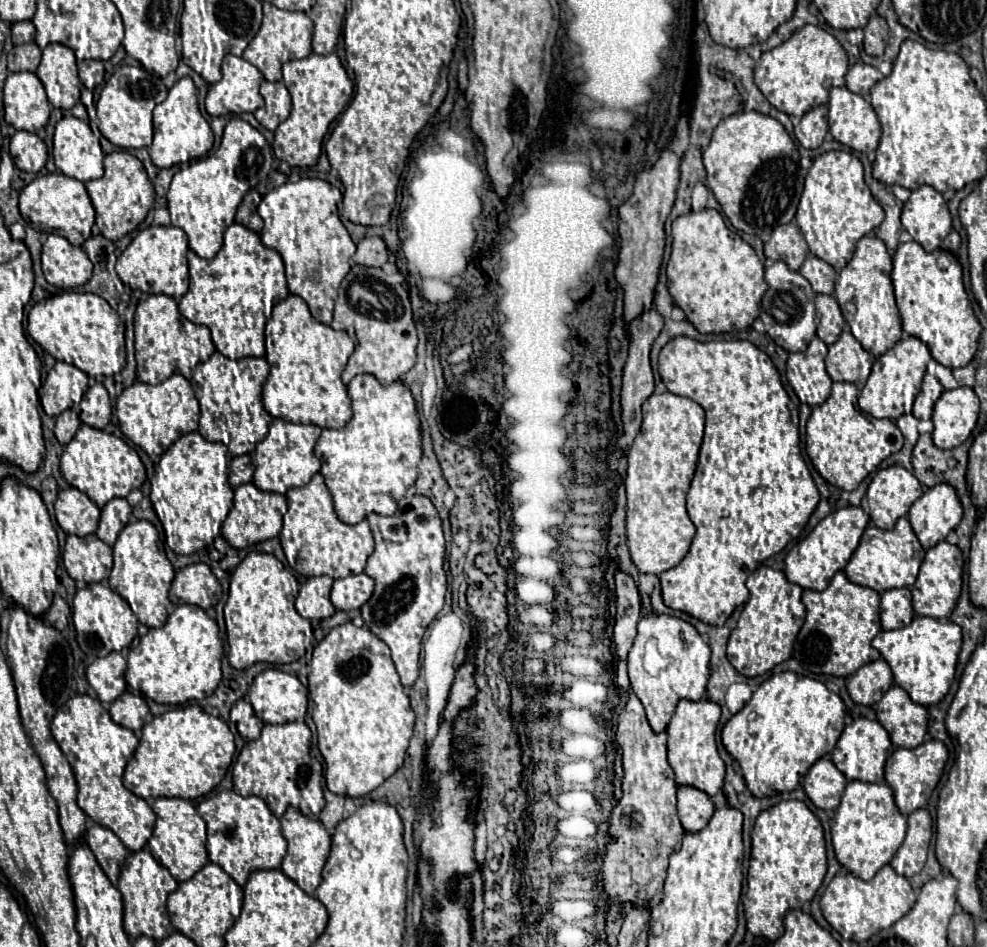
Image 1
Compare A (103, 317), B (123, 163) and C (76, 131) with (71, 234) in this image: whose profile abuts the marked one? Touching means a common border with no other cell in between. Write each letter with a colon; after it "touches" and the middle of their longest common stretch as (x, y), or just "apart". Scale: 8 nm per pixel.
A: apart
B: touches (91, 201)
C: touches (70, 176)

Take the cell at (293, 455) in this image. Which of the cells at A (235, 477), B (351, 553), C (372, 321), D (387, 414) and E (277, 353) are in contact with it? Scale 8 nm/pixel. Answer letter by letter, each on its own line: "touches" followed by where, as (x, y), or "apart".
A: touches (253, 468)
B: touches (303, 485)
C: apart
D: touches (316, 453)
E: touches (297, 422)

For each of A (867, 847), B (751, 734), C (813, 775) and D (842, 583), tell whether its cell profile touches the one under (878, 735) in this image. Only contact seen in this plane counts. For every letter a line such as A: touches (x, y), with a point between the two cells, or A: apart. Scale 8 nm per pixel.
A: touches (866, 782)
B: touches (837, 740)
C: touches (837, 769)
D: apart

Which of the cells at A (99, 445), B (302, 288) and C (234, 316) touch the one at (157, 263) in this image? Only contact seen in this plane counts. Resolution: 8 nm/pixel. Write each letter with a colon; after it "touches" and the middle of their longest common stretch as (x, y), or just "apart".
A: apart
B: apart
C: touches (188, 276)

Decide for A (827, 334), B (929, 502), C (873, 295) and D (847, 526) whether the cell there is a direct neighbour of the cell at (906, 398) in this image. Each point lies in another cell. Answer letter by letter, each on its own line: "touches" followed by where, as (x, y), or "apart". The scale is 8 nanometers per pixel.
A: apart
B: apart
C: touches (890, 348)
D: apart

